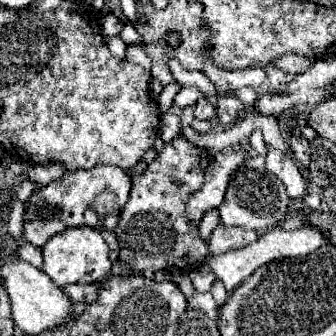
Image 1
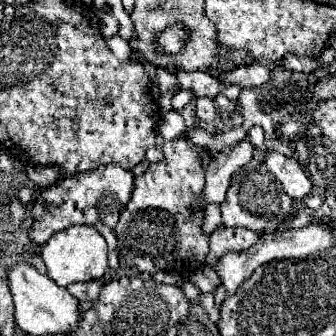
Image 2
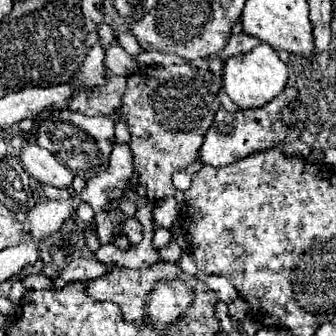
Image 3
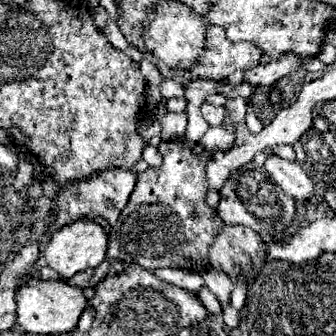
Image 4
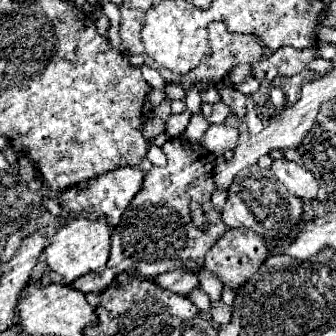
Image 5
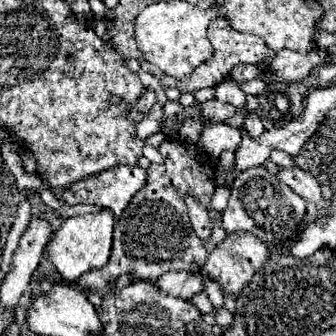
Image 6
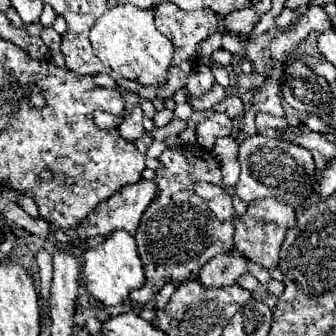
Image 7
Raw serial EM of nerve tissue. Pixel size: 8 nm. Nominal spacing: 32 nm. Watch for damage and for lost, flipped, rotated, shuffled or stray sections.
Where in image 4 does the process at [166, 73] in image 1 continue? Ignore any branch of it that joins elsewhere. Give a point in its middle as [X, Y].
[171, 88]

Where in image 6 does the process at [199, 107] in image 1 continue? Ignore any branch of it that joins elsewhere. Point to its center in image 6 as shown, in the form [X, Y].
[216, 111]

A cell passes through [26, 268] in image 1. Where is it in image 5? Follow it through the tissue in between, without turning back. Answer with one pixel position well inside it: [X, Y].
[58, 311]

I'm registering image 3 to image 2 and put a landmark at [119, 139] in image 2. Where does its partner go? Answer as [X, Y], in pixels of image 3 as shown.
[218, 192]

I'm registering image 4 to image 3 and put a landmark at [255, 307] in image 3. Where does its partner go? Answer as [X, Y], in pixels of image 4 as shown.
[87, 19]

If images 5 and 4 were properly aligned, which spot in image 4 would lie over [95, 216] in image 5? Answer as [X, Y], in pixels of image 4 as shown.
[94, 217]

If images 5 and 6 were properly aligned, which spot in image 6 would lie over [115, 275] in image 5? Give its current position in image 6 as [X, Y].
[114, 275]

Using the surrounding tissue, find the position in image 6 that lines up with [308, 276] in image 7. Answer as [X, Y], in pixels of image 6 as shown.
[261, 322]

